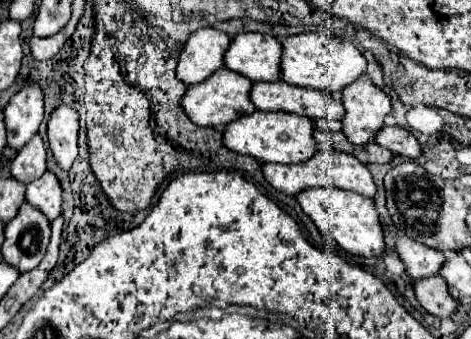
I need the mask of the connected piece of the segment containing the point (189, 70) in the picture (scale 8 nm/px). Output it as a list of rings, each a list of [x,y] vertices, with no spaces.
[[[199,28],[195,30],[179,56],[177,78],[187,86],[203,82],[211,72],[223,66],[223,52],[227,50],[229,36],[217,28]]]

